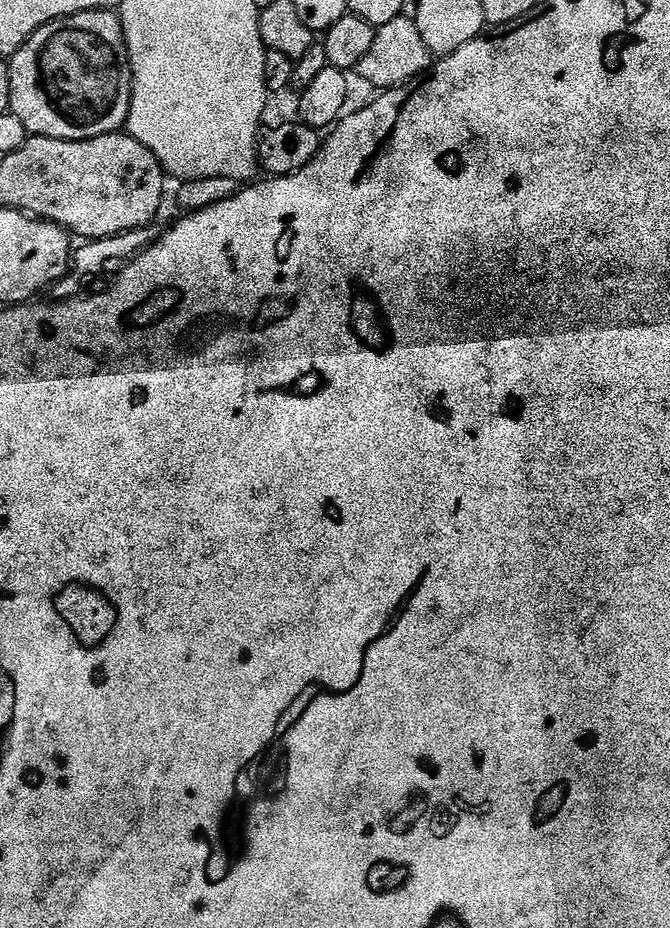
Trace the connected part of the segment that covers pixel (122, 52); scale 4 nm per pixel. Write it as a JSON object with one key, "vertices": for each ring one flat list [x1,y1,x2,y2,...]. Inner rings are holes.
{"vertices":[[115,11,79,12,42,26,10,57,8,77,8,107,33,136,89,140,127,125,132,67]]}

